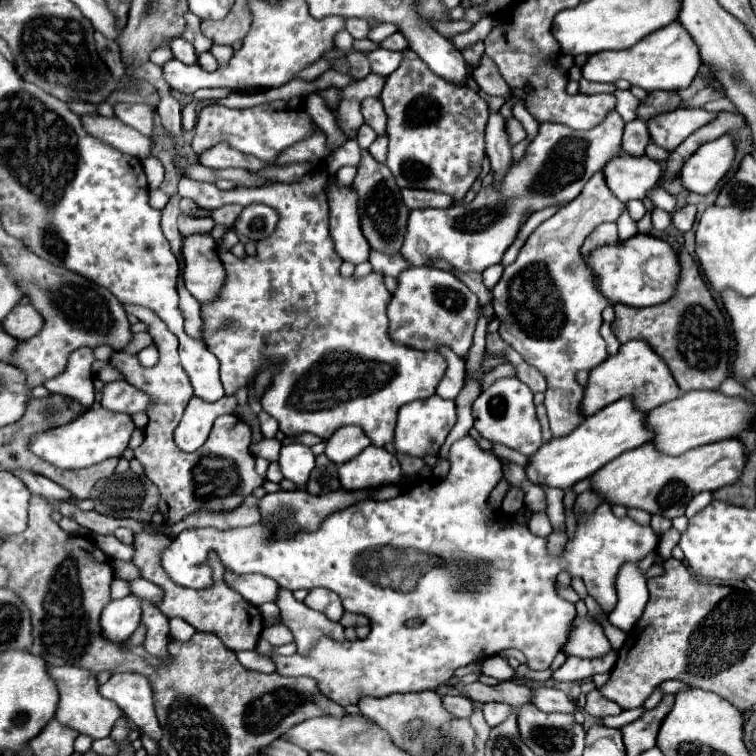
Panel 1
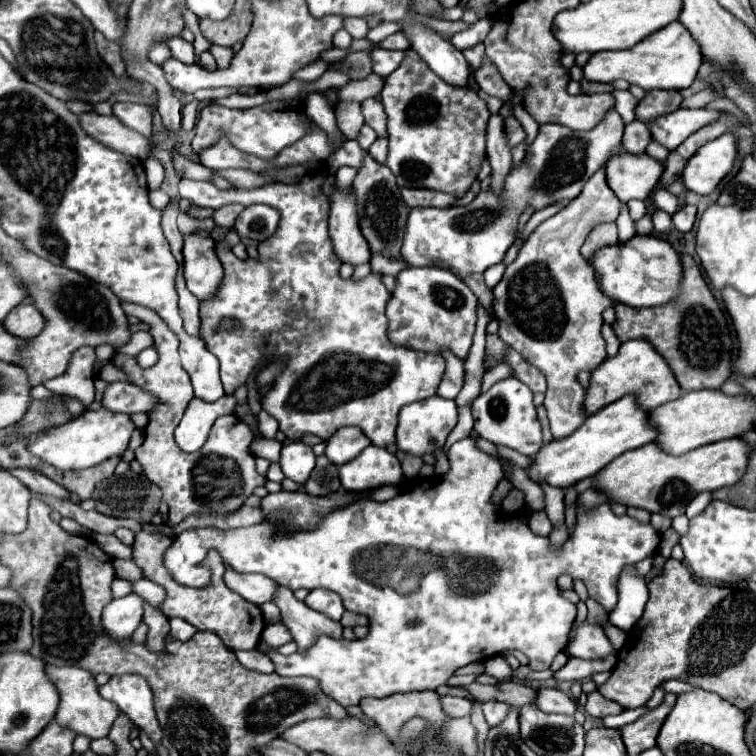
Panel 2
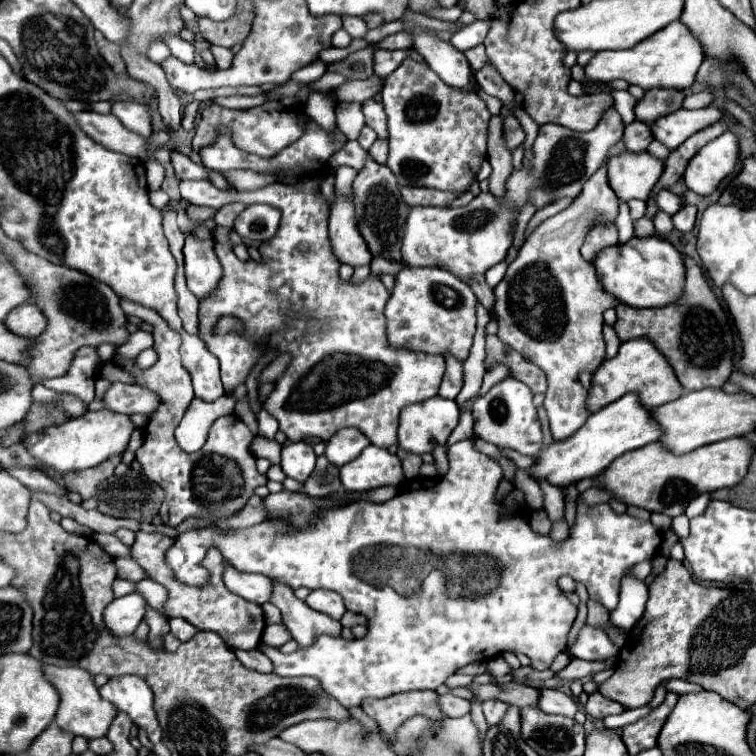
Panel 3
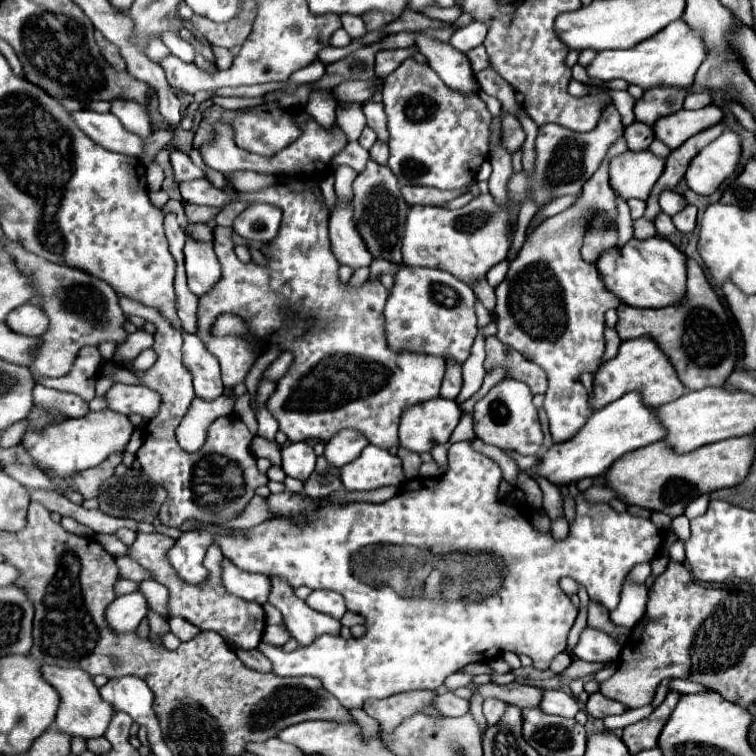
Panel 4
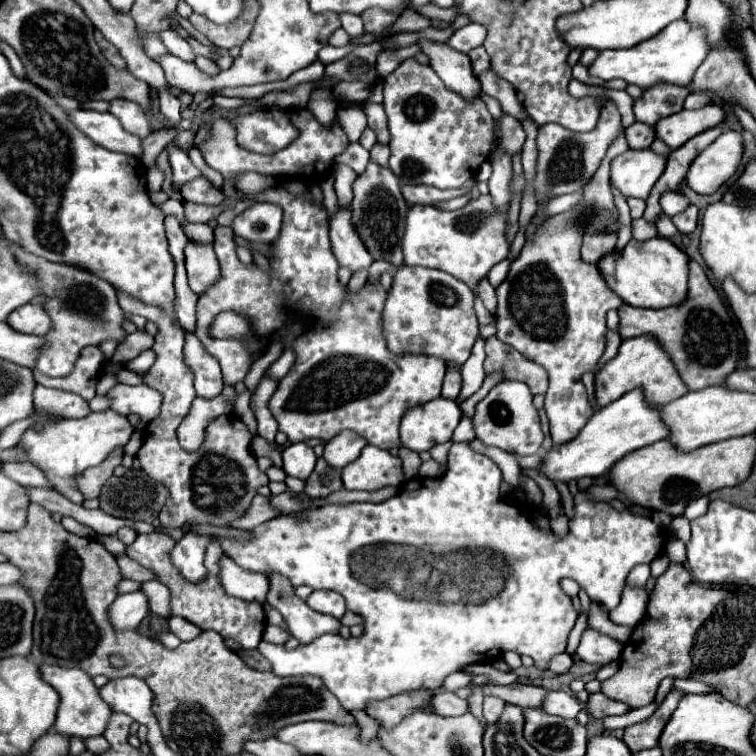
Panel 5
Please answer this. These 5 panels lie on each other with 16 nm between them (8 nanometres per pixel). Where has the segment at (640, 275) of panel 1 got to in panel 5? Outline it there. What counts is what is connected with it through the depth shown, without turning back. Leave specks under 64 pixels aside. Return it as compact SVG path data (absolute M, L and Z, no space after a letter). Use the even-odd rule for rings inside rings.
M650 238L644 242L630 240L624 250L612 250L598 260L600 274L606 284L630 306L638 308L664 308L676 306L686 296L688 282L688 256L666 238Z

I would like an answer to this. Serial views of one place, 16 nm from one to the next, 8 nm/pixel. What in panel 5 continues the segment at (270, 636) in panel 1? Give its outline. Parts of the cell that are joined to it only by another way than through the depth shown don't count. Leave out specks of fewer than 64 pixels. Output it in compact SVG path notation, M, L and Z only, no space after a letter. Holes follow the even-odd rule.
M266 626L262 640L270 642L270 644L284 644L284 642L288 642L288 638L290 638L290 634L284 628L280 628L280 626Z

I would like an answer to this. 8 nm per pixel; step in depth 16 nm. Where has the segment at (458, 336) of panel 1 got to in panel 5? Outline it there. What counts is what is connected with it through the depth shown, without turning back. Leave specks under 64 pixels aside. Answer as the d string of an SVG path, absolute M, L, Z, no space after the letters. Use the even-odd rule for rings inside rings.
M402 266L384 306L384 336L394 354L426 354L462 366L478 336L474 292L448 272L422 266Z

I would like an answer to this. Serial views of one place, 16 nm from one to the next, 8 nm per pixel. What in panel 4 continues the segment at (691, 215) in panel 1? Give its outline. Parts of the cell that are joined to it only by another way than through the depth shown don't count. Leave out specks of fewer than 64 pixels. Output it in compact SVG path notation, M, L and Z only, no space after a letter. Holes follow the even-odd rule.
M686 206L682 212L678 212L678 214L674 214L672 216L672 222L674 222L674 226L676 226L676 230L678 232L682 232L682 234L688 234L688 232L692 232L694 230L694 226L696 226L696 206Z

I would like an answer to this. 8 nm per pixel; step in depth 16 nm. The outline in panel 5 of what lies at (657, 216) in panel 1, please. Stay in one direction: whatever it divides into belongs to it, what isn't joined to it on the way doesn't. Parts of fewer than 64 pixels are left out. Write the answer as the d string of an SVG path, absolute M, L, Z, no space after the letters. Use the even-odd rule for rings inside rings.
M662 214L660 220L656 220L656 230L658 230L658 234L664 236L664 238L672 238L672 236L678 234L676 226L672 224L672 220L670 220L666 214Z

